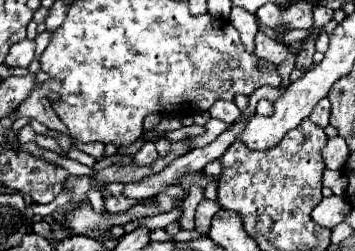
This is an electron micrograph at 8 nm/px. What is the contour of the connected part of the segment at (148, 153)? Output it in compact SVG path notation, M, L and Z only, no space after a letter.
M147 141L141 147L141 149L134 155L133 165L150 165L153 161L158 158L156 155L155 142Z

